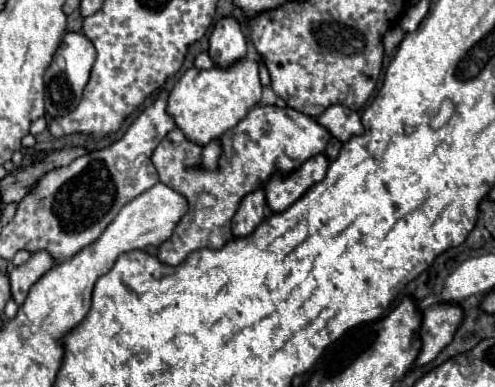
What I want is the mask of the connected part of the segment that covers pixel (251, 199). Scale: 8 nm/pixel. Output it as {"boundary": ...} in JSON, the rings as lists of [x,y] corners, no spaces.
{"boundary":[[[257,188],[255,192],[247,194],[233,216],[233,236],[251,234],[257,228],[257,224],[261,224],[261,220],[265,218],[265,206],[267,202],[263,188]]]}

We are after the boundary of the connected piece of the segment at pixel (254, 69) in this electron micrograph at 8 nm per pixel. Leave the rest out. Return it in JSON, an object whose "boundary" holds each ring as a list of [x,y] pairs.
{"boundary":[[[241,58],[225,68],[213,66],[209,70],[189,68],[173,86],[169,94],[167,112],[175,118],[175,124],[185,132],[185,136],[201,146],[207,146],[213,138],[219,138],[227,130],[231,130],[247,112],[261,102],[261,82],[259,82],[259,66],[261,58]]]}

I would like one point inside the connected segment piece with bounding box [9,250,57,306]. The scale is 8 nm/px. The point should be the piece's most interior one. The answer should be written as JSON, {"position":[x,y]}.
{"position":[23,277]}

